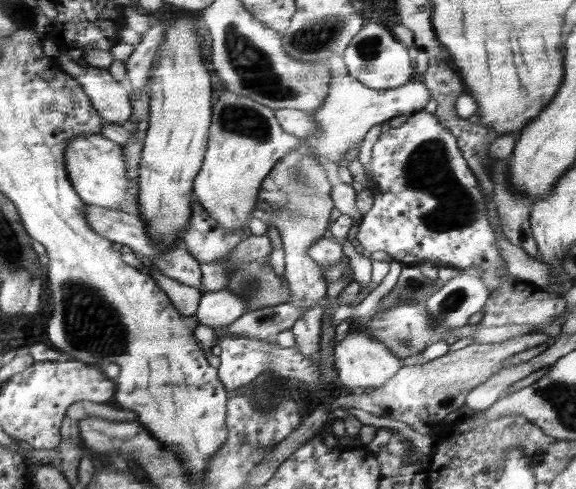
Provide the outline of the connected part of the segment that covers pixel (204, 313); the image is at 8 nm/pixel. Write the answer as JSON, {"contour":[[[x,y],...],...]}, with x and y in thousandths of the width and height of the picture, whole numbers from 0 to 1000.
{"contour":[[[391,591],[349,601],[339,648],[370,671],[396,667],[429,636],[429,616]]]}

